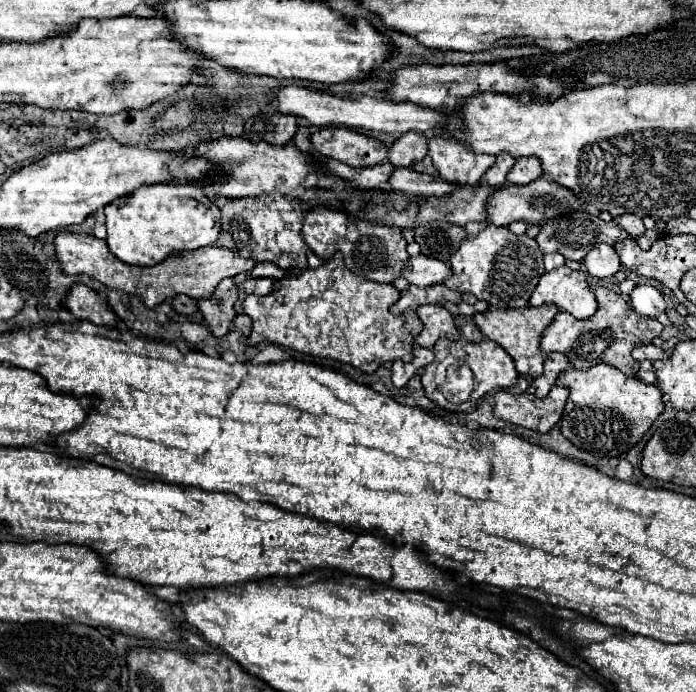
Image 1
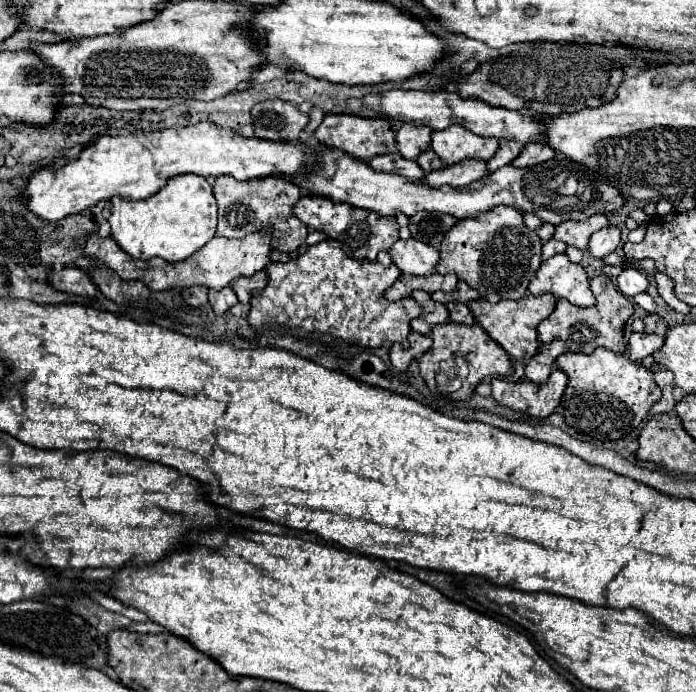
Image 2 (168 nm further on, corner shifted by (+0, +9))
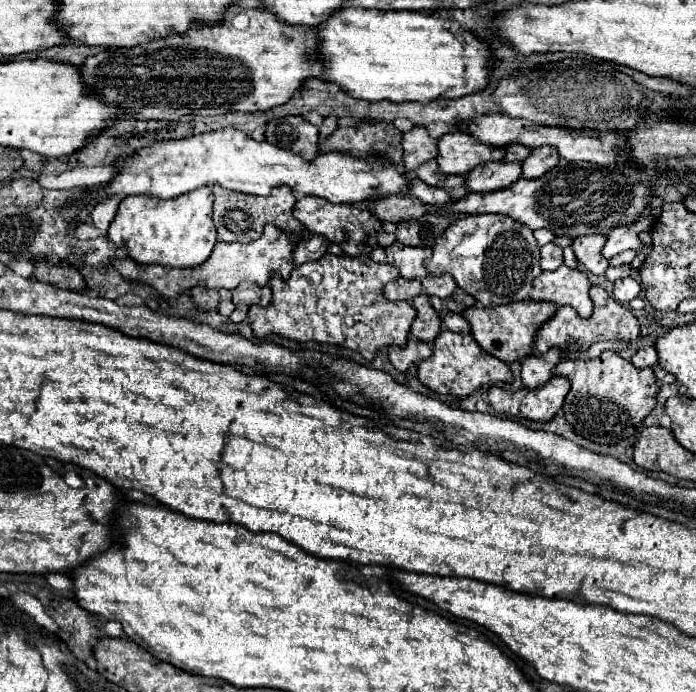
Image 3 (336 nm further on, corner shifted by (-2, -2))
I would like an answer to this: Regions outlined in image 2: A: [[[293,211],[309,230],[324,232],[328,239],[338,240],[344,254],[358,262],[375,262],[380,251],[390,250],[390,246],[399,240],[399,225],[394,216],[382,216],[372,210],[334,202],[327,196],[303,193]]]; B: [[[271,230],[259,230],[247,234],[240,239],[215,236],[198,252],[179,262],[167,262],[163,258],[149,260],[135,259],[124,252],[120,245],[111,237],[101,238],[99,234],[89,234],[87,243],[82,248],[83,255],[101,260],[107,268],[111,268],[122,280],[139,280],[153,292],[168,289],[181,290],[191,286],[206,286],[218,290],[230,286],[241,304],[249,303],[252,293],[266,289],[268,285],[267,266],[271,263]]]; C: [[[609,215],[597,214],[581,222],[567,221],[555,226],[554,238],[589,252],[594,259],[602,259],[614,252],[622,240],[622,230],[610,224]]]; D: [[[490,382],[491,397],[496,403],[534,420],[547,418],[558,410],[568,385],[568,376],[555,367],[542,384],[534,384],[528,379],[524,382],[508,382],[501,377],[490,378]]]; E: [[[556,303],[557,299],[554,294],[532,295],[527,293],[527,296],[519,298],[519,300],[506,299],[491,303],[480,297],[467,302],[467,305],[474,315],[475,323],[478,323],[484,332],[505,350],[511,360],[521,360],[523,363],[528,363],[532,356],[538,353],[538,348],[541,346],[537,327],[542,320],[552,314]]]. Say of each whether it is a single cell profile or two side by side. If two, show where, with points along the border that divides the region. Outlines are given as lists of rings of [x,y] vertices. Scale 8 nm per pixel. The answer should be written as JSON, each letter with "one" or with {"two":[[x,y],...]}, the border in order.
{"A":"one","B":{"two":[[264,271],[262,269],[252,275],[238,275],[229,285]]},"C":{"two":[[610,224],[598,229],[589,238],[588,251]]},"D":"one","E":"one"}

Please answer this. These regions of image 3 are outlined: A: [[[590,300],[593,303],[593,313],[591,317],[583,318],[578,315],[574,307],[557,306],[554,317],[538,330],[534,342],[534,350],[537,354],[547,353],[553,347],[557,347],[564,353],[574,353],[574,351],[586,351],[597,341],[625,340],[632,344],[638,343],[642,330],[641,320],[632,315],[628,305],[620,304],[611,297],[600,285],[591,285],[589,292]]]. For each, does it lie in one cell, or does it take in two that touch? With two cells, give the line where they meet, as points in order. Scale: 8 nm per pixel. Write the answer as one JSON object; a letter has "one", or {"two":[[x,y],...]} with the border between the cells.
{"A":"one"}

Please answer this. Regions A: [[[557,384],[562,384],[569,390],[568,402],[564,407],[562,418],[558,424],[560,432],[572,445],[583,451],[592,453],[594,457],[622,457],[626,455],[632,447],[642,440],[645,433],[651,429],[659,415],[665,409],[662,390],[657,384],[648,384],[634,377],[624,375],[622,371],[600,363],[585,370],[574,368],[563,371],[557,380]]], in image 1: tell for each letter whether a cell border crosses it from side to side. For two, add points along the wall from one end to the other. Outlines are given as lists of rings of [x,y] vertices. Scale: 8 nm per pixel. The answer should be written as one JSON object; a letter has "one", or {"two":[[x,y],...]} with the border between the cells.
{"A":"one"}

